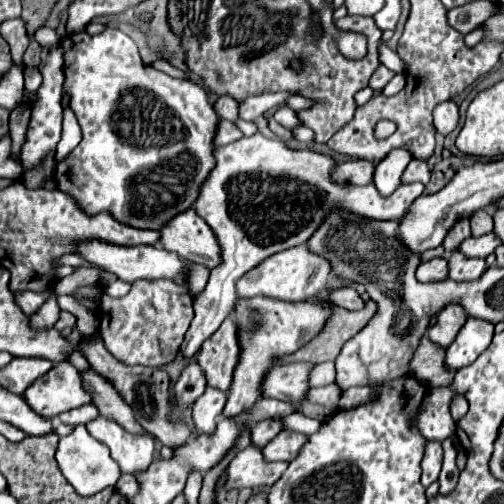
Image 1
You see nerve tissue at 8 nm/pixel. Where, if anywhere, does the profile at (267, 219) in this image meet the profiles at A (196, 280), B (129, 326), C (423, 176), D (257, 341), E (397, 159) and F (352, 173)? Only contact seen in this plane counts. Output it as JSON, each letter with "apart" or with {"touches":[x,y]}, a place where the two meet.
{"A":{"touches":[205,285]},"B":{"touches":[189,325]},"C":{"touches":[414,181]},"D":{"touches":[233,306]},"E":{"touches":[385,194]},"F":{"touches":[346,181]}}

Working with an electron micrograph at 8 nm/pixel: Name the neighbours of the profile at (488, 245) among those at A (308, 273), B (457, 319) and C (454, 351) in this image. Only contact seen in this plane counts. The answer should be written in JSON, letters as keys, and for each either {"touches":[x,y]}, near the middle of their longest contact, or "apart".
{"A":"apart","B":"apart","C":"apart"}

